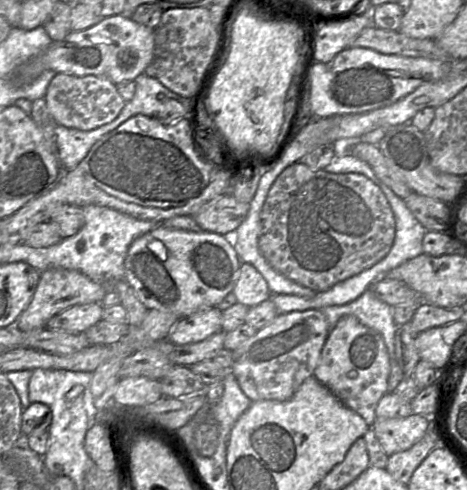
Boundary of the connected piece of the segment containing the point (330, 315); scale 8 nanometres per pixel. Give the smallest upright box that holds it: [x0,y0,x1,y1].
[320,289,404,391]

